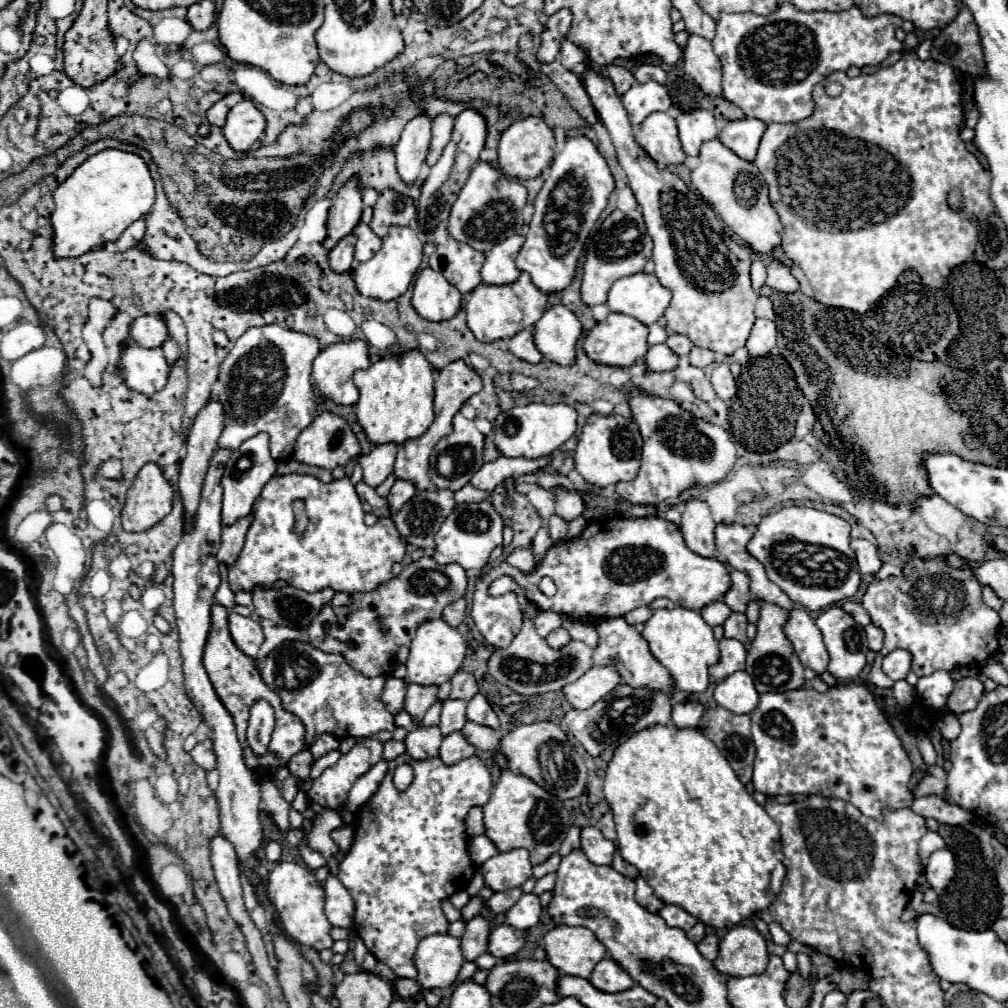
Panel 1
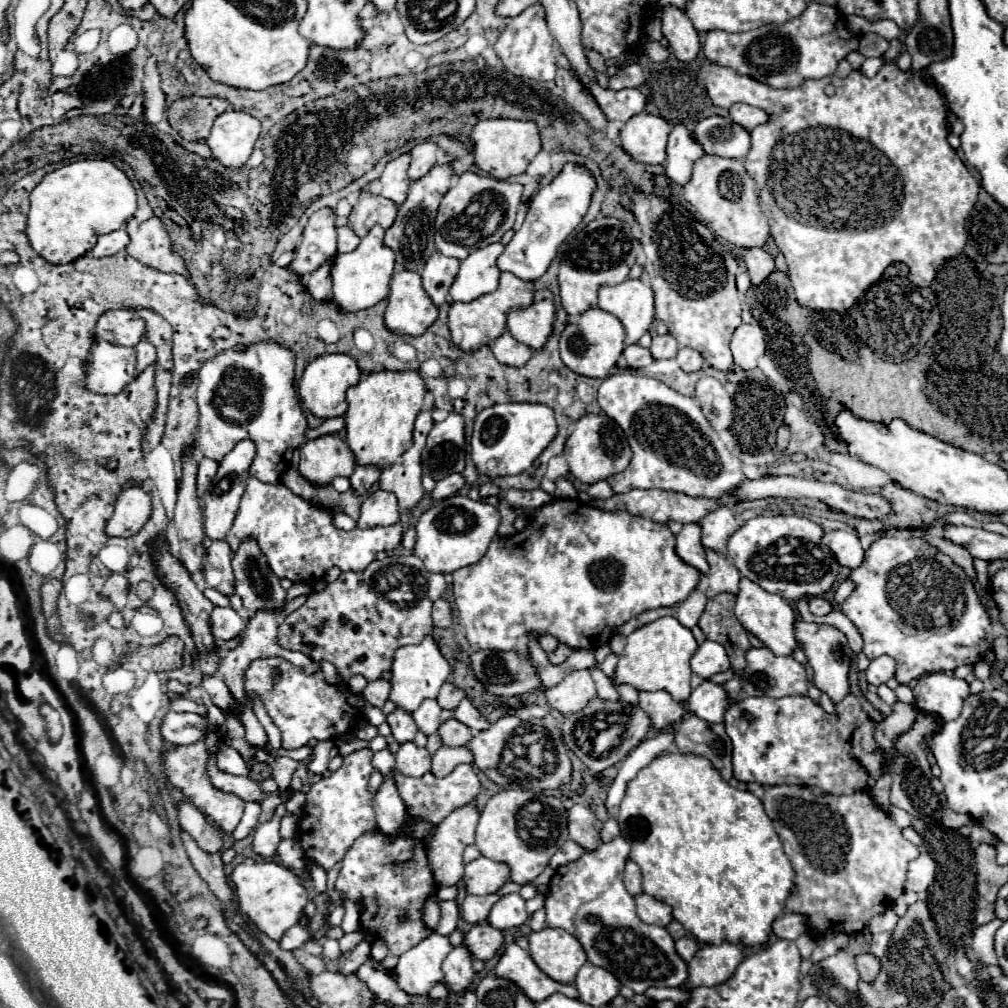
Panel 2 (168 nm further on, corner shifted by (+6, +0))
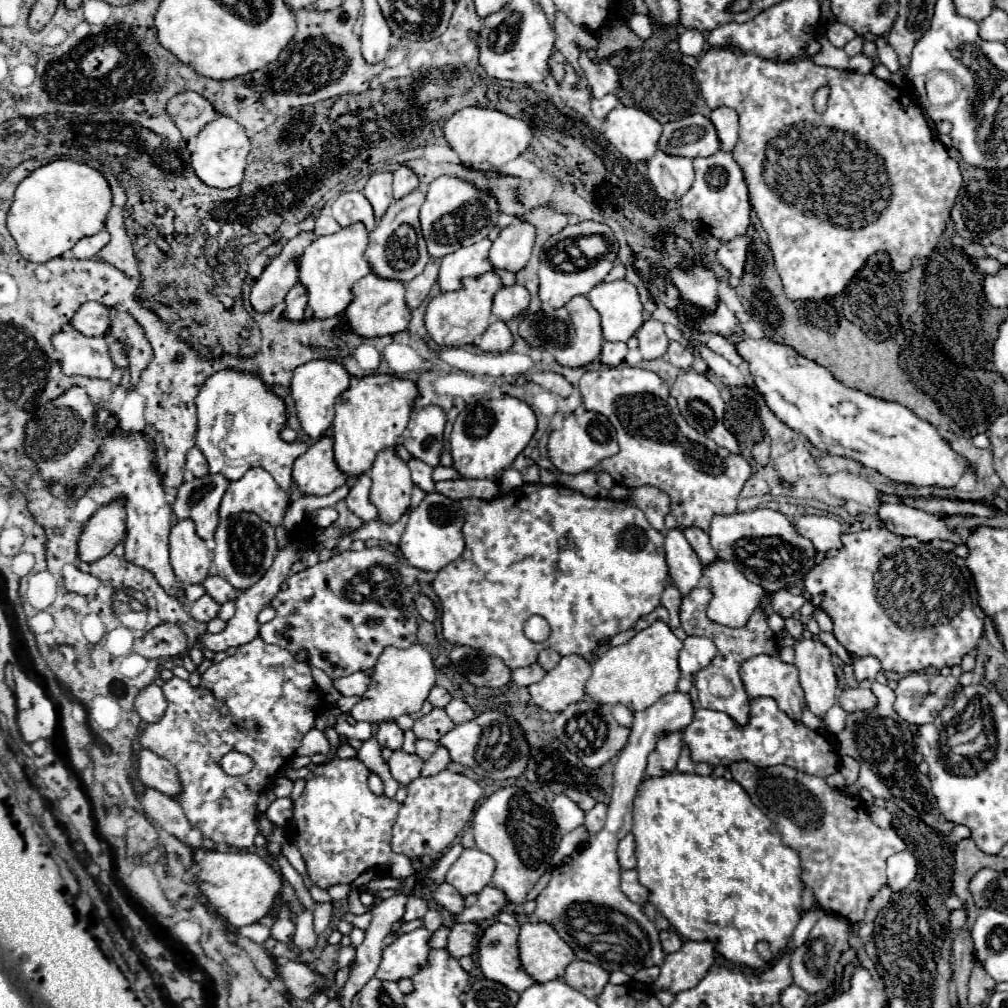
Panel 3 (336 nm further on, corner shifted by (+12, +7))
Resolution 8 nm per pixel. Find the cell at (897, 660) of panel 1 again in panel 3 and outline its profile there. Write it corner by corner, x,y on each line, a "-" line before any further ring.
857,657
855,663
853,663
853,669
855,669
855,679
857,681
863,681
863,679
869,679
873,681
875,675
881,671
881,665
879,665
879,659
877,657

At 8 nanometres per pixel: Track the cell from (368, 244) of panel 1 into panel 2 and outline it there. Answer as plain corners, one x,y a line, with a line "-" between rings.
339,226
337,228
337,246
339,246
339,252
351,252
353,248
357,248
359,242
361,242
361,238
349,226

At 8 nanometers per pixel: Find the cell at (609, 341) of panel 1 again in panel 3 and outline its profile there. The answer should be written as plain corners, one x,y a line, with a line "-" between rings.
579,295
573,297
565,307
561,309
549,309
549,307
541,307
541,313
531,315
531,317
523,317
521,325
519,325
519,335
525,337
531,345
539,345
543,349
547,349
557,363
561,363
563,367
571,367
571,369
579,369
585,367
589,363
593,363
595,359
601,357
601,347
603,347
603,329
601,329
601,317
599,313
593,309
591,301
587,301
587,297

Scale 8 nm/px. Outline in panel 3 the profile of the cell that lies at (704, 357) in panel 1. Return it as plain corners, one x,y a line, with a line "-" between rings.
671,341
671,343
669,343
669,351
667,351
667,355
669,355
669,361
671,361
675,367
679,367
679,369
683,369
683,371
691,369
693,353
691,353
687,347
683,347
681,343

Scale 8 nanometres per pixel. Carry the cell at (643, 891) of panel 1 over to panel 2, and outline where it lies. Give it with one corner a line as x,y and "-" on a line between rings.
627,860
627,864
625,864
623,882
625,882
625,888
629,890
631,896
637,896
637,894
643,892
641,890
641,870
639,870
639,866
633,860

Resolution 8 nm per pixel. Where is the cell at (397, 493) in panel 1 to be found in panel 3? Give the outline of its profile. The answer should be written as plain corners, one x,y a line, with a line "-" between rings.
361,475
359,481
355,483
355,487
345,497
349,511
355,513
357,517
361,517
365,523
377,519
377,515
379,515
379,511
375,509
375,505
369,499
369,493
371,493
371,479
369,479
369,475

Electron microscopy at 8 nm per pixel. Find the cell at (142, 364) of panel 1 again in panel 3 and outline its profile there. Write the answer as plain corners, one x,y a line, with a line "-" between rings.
69,327
69,329
53,335
53,347
61,355
59,363
61,363
65,375
83,375
89,379
109,379
115,369
113,359
109,355
109,345
103,337
85,337
83,333

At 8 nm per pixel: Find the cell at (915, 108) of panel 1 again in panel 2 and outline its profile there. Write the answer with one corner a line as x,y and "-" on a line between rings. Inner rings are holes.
887,62
883,64
883,68
877,72
875,78
865,78
861,76
861,72
853,70
847,78
837,78
837,76
825,76
821,80
805,80
801,86
797,88
787,88
787,90
777,90
771,88
755,78
743,76
733,72
727,66
721,64
703,64
701,66
701,78
707,86
707,94
711,98
711,102
719,108
731,108
737,102
755,106
763,112
767,112
769,120
759,124
757,128
753,128
751,136
751,148
749,154
745,156
745,170
747,174
757,182
757,192
759,192
759,206
763,210
763,214
769,218
769,226
771,226
771,236
775,240
775,246
781,250
781,254
785,256
787,268
789,268
789,280
793,282
793,290
797,296
797,302
805,308
813,308
813,310
847,310
851,308
863,294
865,290
875,284
883,270
893,264
893,262
903,262
909,266
909,280
915,286
927,288
933,278
937,268
953,256
959,256
963,252
965,240
967,240
967,228
965,228
965,220
969,216
969,212
973,210
973,204
977,202
977,194
979,194
979,182
973,178
973,174
967,170
967,166
963,164
963,160
957,156
957,152
949,146
947,142
947,112
945,112
945,102
941,100
941,96
937,96
937,88
929,88
929,84
925,84
925,78
921,76
921,72
917,74
909,74
897,68
895,62
-
833,84
835,86
835,96
827,96
823,92
823,86

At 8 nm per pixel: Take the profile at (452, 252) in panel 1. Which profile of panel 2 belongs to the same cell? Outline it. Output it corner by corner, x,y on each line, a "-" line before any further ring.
441,252
433,254
427,260
427,264
421,272
421,280
423,280
423,288
425,288
427,296
433,300
435,306
445,302
449,288
453,284
453,276
457,274
457,268
459,268
459,260
441,256

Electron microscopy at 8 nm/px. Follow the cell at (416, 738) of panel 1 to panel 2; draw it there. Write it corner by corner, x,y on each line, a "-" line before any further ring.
413,742
403,744
395,754
395,760
397,760
397,770
403,776
423,776
425,772
431,770
429,752
425,752
425,748
415,746

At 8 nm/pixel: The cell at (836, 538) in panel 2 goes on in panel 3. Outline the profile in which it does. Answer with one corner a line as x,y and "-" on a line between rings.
801,515
795,519
797,531
811,539
815,549
821,553
829,553
839,549
841,535
845,533
845,527
833,519
833,517
819,517
819,515

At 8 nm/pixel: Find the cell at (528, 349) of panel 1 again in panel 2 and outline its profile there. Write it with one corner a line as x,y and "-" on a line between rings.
507,330
491,344
495,358
507,366
525,366
533,356
533,350
521,342
517,342

